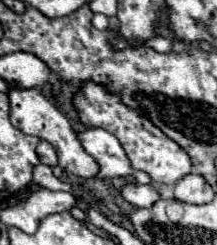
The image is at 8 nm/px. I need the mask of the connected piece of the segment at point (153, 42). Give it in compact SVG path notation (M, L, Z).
M151 37L149 41L145 41L147 47L153 47L159 53L169 53L173 49L173 39L165 39L165 37Z

